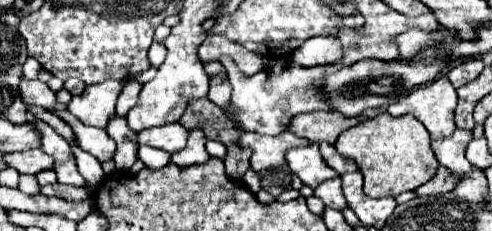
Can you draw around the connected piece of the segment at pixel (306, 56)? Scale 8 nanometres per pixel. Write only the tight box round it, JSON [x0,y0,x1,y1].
[292,33,342,67]

